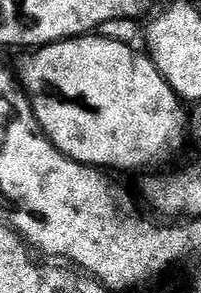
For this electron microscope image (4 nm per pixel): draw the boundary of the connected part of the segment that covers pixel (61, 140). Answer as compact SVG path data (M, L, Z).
M93 32L88 33L80 36L79 38L66 38L62 42L51 42L48 46L41 46L39 48L33 49L31 52L25 53L28 54L25 56L24 59L20 62L20 76L18 74L18 82L19 85L22 87L24 85L23 93L26 95L26 98L28 101L30 101L32 106L32 112L34 116L37 118L38 124L41 126L41 128L44 130L45 136L48 137L48 139L53 142L60 151L65 154L67 158L73 158L76 162L82 163L84 166L90 166L93 168L106 168L104 166L110 166L114 170L144 170L147 168L147 166L154 166L158 162L164 161L168 153L172 150L172 145L176 142L176 137L180 134L180 125L184 122L184 114L182 111L180 111L180 106L182 107L181 99L176 97L176 93L172 91L170 88L170 84L166 79L164 79L161 74L158 72L158 68L154 63L152 62L151 58L148 57L147 53L141 52L140 54L138 51L136 51L136 48L133 48L131 45L128 45L126 43L119 42L116 39L110 39L110 38L103 38L100 36L99 33Z

